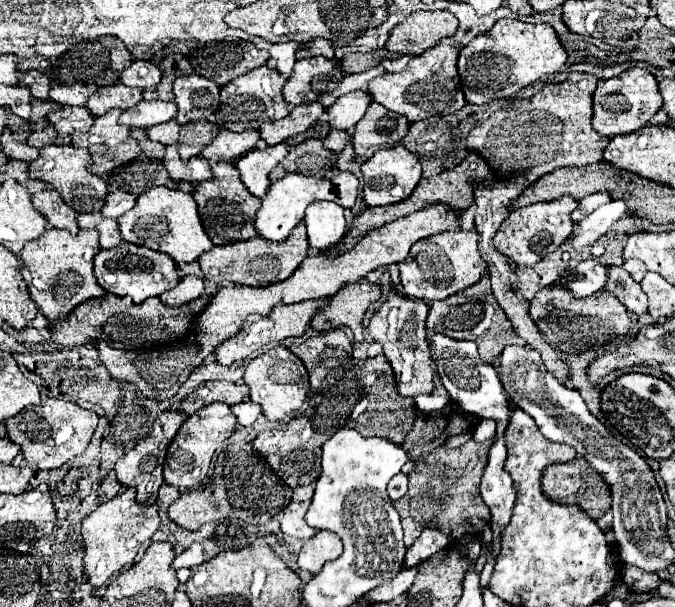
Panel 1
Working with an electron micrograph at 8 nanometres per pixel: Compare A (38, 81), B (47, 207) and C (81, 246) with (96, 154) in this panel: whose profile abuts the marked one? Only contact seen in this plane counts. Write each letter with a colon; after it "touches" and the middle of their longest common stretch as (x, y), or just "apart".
A: apart
B: apart
C: apart

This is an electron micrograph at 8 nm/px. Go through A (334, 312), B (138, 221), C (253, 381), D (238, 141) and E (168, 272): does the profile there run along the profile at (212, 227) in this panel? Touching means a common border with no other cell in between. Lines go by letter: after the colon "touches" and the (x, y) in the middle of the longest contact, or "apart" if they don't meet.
A: apart
B: touches (200, 220)
C: apart
D: touches (222, 161)
E: apart

